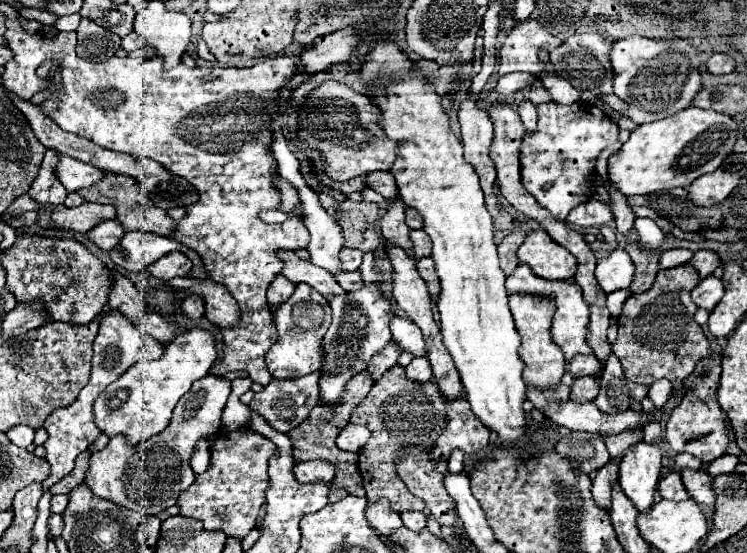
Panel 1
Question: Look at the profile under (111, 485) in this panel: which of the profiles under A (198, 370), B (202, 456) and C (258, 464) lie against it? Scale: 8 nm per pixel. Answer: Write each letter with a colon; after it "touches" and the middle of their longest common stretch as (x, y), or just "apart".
A: touches (166, 424)
B: touches (194, 454)
C: touches (185, 489)

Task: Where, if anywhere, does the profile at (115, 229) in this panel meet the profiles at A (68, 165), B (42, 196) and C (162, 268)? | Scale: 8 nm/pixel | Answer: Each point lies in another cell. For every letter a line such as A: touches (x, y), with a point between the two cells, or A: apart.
A: apart
B: apart
C: apart

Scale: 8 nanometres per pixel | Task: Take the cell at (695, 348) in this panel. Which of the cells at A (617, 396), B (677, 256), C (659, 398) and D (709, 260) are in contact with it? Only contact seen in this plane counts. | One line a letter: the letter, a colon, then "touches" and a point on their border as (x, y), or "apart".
A: touches (624, 372)
B: touches (674, 266)
C: touches (663, 378)
D: touches (695, 269)

